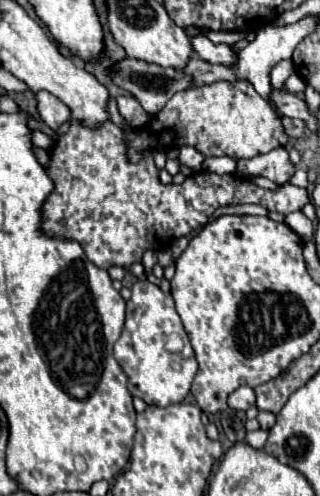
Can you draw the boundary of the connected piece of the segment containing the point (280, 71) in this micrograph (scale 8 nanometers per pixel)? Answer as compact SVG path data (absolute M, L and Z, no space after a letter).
M280 61L272 73L270 73L270 79L272 79L272 87L274 89L284 89L284 81L294 73L294 65L290 61Z

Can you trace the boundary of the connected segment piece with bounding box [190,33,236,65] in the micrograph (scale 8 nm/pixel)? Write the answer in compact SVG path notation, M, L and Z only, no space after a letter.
M204 33L192 37L190 41L192 41L192 49L198 53L198 57L202 57L208 63L230 65L236 61L236 55L232 53L232 49L228 45L216 45Z

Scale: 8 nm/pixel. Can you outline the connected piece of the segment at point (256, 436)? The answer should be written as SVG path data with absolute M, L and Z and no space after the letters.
M256 429L256 431L248 431L246 437L244 437L244 443L248 443L250 447L256 447L256 449L262 449L264 443L268 439L268 431L264 429Z

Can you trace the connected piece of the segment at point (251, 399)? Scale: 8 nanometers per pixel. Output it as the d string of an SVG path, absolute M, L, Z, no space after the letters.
M238 387L230 397L228 397L228 407L232 409L242 409L246 411L248 407L252 407L256 403L254 391L250 387Z

